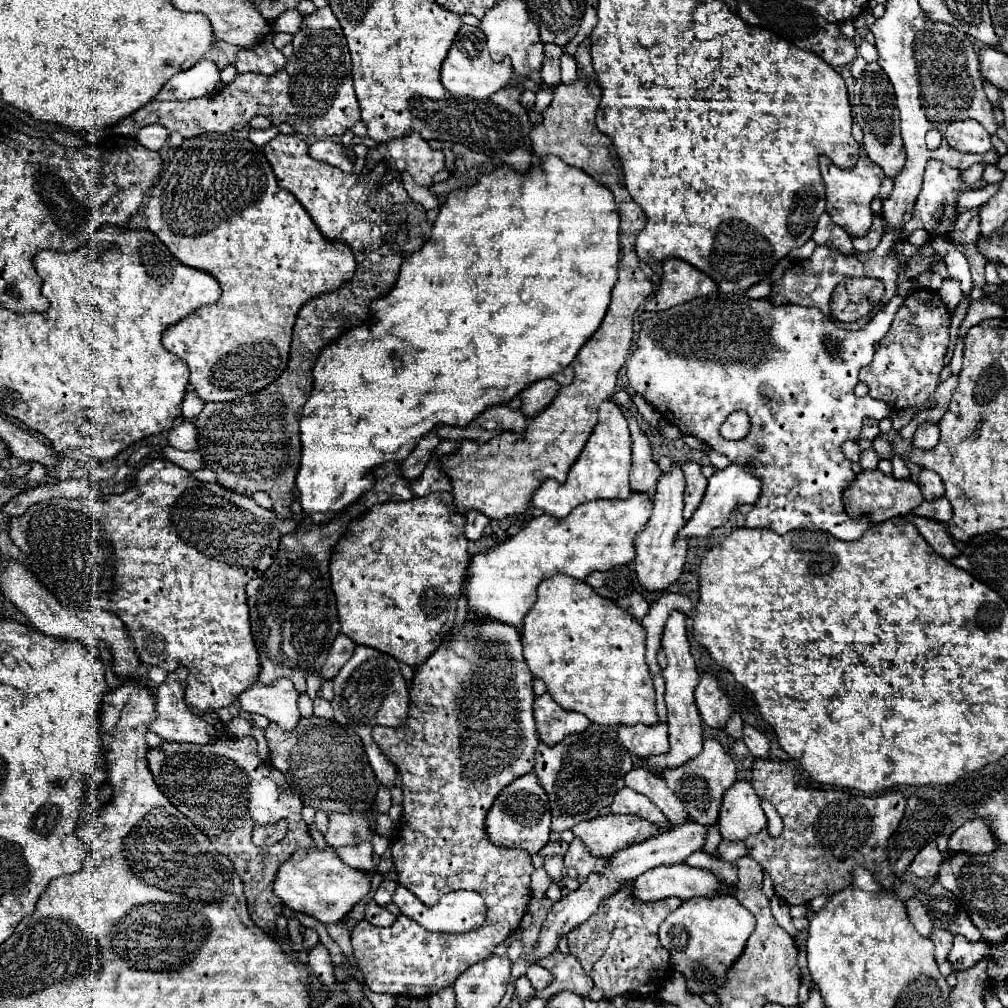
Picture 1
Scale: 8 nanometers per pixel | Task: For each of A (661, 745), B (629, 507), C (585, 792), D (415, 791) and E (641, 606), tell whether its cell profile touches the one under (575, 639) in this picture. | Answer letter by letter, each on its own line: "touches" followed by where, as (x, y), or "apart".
A: touches (637, 724)
B: touches (537, 587)
C: touches (603, 724)
D: touches (524, 658)
E: touches (627, 610)

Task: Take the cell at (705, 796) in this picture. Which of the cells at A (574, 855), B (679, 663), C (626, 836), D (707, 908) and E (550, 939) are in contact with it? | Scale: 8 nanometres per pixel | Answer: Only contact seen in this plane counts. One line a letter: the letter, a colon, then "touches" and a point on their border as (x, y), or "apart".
A: apart
B: touches (686, 760)
C: apart
D: apart
E: touches (697, 823)

